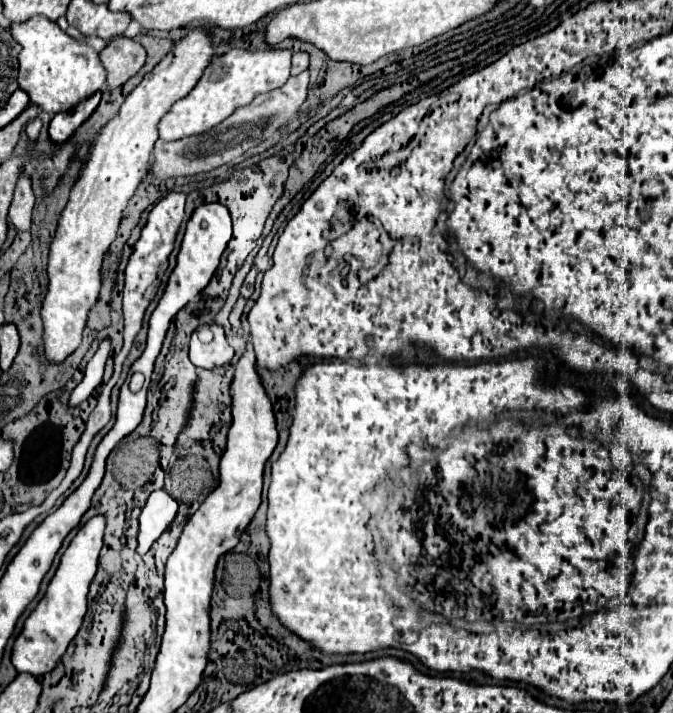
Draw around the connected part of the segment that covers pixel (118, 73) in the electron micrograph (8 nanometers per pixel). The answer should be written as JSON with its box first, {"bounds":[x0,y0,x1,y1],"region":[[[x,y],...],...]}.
{"bounds":[100,37,146,89],"region":[[[114,37],[100,51],[100,61],[102,61],[104,69],[108,71],[106,85],[108,85],[108,89],[114,89],[118,85],[124,85],[132,75],[136,75],[140,71],[140,67],[146,61],[146,51],[134,39]]]}

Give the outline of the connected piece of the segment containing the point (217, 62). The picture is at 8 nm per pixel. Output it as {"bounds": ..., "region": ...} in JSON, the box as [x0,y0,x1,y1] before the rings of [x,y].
{"bounds":[160,49,290,141],"region":[[[230,49],[224,55],[214,55],[190,95],[176,101],[170,113],[160,121],[160,137],[166,141],[176,141],[210,131],[212,127],[222,123],[234,109],[248,105],[254,95],[282,87],[282,83],[286,83],[290,77],[290,61],[290,49]]]}

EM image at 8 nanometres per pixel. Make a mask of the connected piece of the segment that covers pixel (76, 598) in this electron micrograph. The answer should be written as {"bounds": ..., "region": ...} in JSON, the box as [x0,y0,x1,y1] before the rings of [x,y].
{"bounds":[12,515,106,675],"region":[[[96,515],[78,531],[70,547],[64,551],[62,561],[48,585],[46,595],[40,599],[38,607],[26,619],[22,633],[14,641],[12,665],[16,667],[18,673],[44,675],[50,669],[54,669],[58,659],[66,653],[88,609],[88,599],[86,599],[88,587],[98,569],[98,555],[104,547],[104,531],[106,531],[106,517]]]}

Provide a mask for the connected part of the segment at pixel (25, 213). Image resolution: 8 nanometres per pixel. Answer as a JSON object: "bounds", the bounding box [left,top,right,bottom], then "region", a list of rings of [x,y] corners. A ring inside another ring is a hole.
{"bounds":[8,173,34,231],"region":[[[22,173],[18,183],[16,183],[16,191],[14,191],[14,199],[8,211],[8,221],[18,229],[18,231],[28,231],[30,229],[30,217],[32,217],[32,207],[34,207],[34,191],[32,191],[32,179],[28,173]]]}

